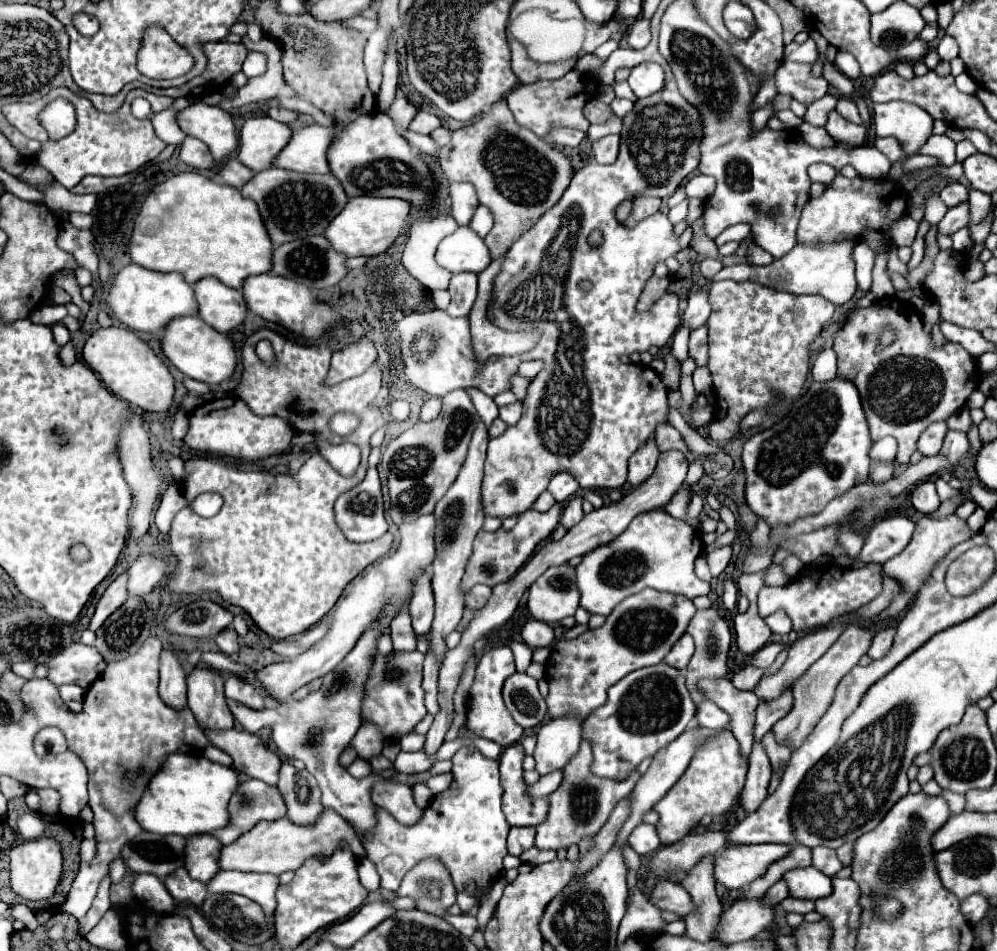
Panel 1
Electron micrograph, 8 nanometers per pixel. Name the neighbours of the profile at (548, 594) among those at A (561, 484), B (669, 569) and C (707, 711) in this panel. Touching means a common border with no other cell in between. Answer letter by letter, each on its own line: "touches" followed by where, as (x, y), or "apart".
A: apart
B: touches (577, 587)
C: apart

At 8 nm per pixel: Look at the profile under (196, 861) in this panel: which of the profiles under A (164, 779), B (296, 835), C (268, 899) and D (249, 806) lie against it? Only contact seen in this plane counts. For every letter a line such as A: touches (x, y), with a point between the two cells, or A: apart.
A: touches (199, 833)
B: touches (218, 858)
C: touches (212, 876)
D: touches (217, 838)

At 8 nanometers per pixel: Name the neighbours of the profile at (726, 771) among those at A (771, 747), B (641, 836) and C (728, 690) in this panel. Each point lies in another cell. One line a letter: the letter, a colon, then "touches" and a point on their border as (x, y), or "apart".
A: apart
B: touches (657, 835)
C: touches (738, 747)

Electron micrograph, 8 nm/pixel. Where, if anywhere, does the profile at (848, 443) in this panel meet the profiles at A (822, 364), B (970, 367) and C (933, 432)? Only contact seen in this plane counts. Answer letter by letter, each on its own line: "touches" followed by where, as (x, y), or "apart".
A: touches (825, 380)
B: touches (860, 403)
C: apart

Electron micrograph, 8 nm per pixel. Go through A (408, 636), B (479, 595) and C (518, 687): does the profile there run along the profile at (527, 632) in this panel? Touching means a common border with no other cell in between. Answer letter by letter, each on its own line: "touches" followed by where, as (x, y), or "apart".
A: apart
B: apart
C: apart

